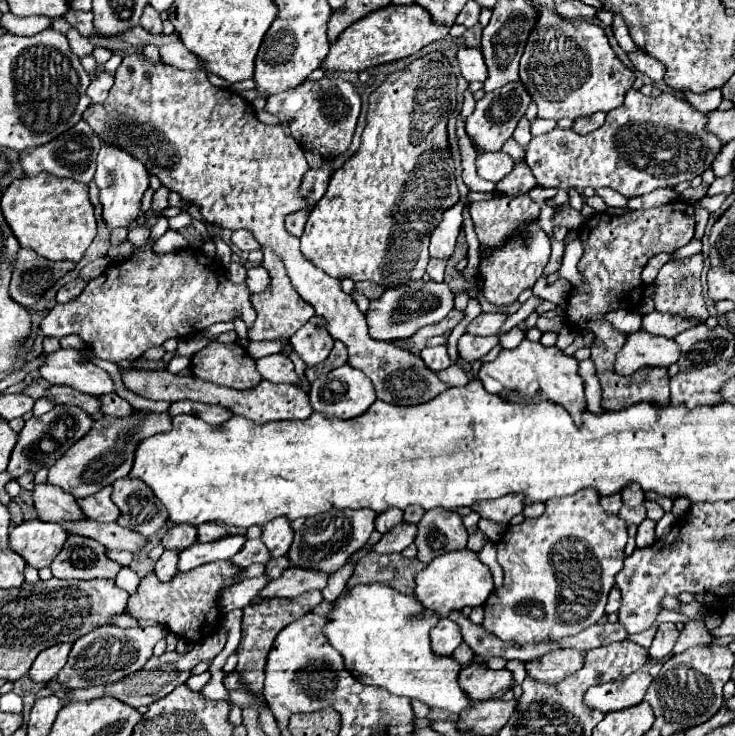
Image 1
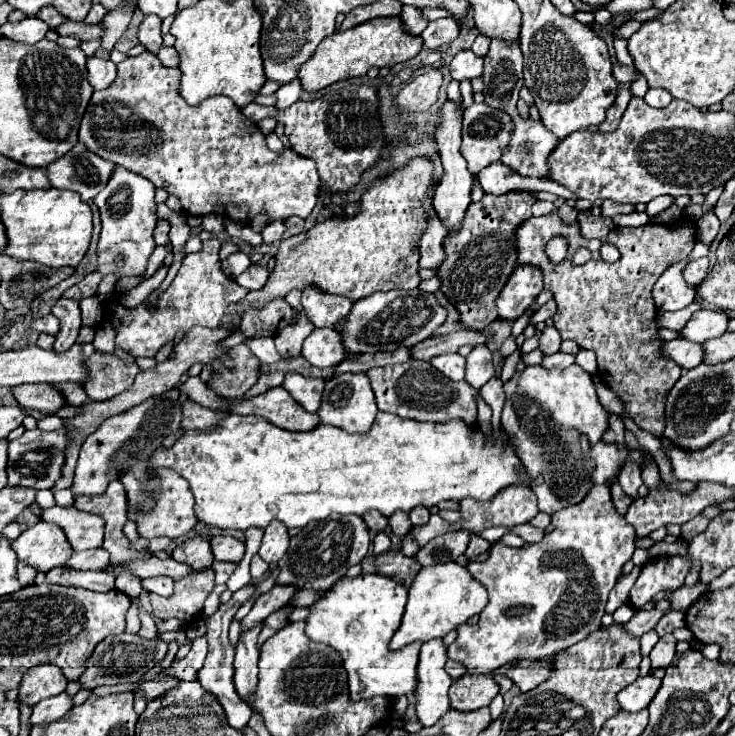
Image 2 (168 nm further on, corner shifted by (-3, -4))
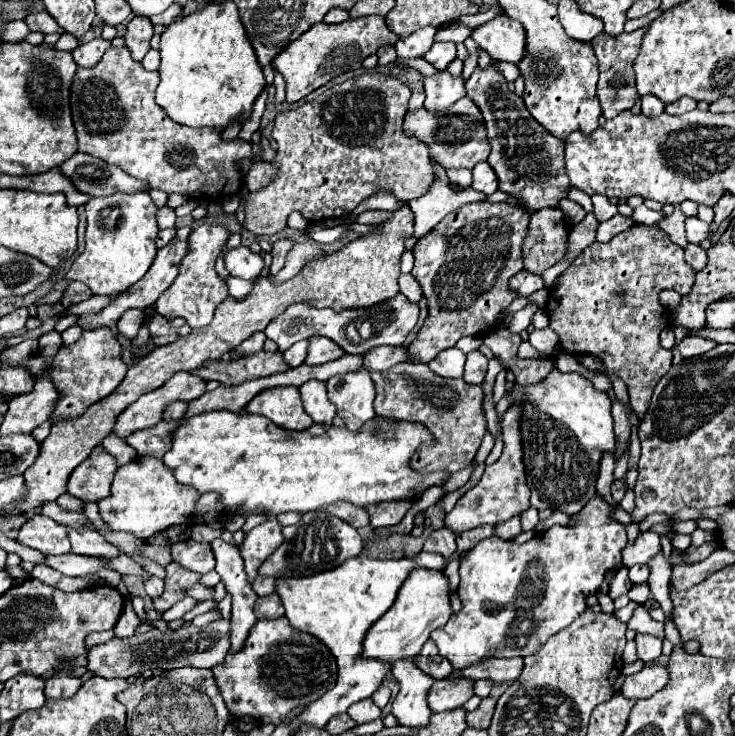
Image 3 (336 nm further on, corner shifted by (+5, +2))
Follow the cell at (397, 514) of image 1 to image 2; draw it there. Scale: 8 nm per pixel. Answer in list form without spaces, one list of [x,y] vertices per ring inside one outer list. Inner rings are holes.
[[[368,511],[366,515],[362,515],[366,525],[370,527],[372,533],[380,533],[380,531],[388,531],[388,517],[384,517],[382,513],[376,511]]]

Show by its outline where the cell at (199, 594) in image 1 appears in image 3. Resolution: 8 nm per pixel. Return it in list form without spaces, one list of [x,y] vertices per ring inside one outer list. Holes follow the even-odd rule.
[[[170,563],[166,567],[166,571],[168,571],[168,575],[166,575],[166,591],[164,591],[162,597],[156,597],[152,601],[152,605],[162,613],[168,611],[176,601],[184,599],[186,597],[184,591],[188,587],[192,587],[194,583],[198,583],[198,579],[200,579],[200,573],[192,573],[192,571],[184,569],[178,563]]]

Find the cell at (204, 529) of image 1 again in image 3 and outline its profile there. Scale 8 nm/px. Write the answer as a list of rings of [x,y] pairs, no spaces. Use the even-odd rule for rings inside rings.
[[[214,539],[212,551],[216,555],[216,573],[220,575],[222,583],[226,585],[226,591],[232,595],[232,649],[230,653],[236,653],[244,647],[244,641],[256,623],[254,617],[254,603],[258,595],[252,591],[246,571],[244,571],[244,561],[240,557],[238,547],[224,543],[222,539]]]

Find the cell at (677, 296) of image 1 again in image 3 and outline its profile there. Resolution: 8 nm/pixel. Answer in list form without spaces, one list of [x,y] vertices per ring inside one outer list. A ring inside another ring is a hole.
[[[688,243],[684,251],[686,251],[686,261],[688,261],[696,271],[704,269],[704,265],[706,265],[706,251],[704,251],[700,245]]]

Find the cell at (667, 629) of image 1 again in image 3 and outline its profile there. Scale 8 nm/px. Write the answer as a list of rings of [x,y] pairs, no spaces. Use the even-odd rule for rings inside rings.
[[[636,635],[636,653],[644,663],[652,663],[660,657],[662,641],[654,635]]]

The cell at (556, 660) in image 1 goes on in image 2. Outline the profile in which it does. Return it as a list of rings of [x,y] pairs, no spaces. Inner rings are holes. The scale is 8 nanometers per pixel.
[[[516,661],[512,665],[504,665],[500,669],[496,669],[496,673],[502,673],[506,677],[510,677],[520,691],[532,691],[536,689],[536,685],[544,683],[550,673],[552,673],[552,663],[548,661]]]

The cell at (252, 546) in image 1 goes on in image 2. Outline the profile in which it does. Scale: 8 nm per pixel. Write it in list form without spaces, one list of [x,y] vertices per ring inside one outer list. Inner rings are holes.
[[[214,561],[212,569],[216,571],[216,583],[226,583],[230,575],[236,571],[238,563],[224,563],[224,561]]]

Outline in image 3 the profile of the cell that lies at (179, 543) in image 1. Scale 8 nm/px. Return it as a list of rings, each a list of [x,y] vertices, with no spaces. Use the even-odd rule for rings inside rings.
[[[192,539],[174,543],[172,545],[172,557],[182,567],[186,567],[190,571],[198,571],[200,575],[212,571],[216,565],[212,547],[208,543],[196,543]]]

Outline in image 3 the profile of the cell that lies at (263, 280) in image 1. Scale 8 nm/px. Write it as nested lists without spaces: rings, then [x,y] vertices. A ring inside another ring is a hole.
[[[240,245],[236,249],[230,249],[224,255],[224,265],[232,277],[242,277],[242,279],[254,279],[260,275],[264,261],[260,255],[254,255],[248,247]]]

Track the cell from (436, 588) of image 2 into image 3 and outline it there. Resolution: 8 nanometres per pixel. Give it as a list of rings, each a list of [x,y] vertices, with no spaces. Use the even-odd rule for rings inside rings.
[[[414,569],[408,579],[402,583],[394,607],[390,607],[388,613],[384,613],[372,629],[368,629],[368,635],[364,639],[362,657],[378,659],[384,663],[396,663],[400,659],[416,657],[430,637],[430,633],[438,627],[444,627],[444,623],[450,619],[450,589],[446,575],[442,571],[432,569]]]

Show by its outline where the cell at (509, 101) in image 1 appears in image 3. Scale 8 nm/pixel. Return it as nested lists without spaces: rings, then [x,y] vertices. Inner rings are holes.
[[[468,97],[456,101],[452,107],[448,107],[448,111],[444,111],[444,115],[438,117],[430,117],[430,113],[424,107],[418,111],[408,111],[408,115],[404,117],[404,131],[406,135],[412,135],[416,141],[424,143],[428,147],[430,159],[444,169],[454,167],[474,169],[474,165],[486,161],[490,153],[484,119],[480,115],[480,109]]]

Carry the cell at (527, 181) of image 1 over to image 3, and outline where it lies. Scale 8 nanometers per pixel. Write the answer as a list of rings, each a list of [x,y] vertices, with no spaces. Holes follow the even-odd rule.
[[[486,201],[468,203],[452,215],[446,215],[428,235],[424,235],[416,243],[412,277],[420,283],[424,291],[424,297],[428,301],[428,317],[416,339],[408,345],[408,351],[412,351],[412,355],[408,355],[406,361],[428,363],[438,355],[438,351],[454,347],[460,337],[488,333],[498,325],[500,313],[508,309],[508,305],[518,297],[516,291],[508,289],[508,279],[524,269],[522,243],[524,235],[528,235],[528,219],[530,211],[524,211],[518,205]],[[488,219],[502,219],[504,223],[486,223]]]

